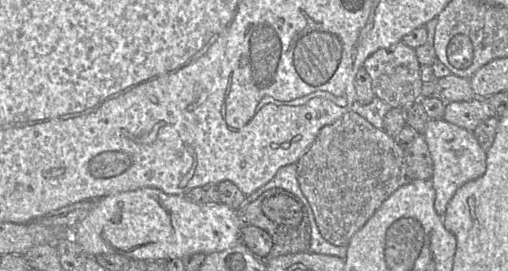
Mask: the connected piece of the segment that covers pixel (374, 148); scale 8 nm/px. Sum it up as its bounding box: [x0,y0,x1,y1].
[296,110,412,246]

